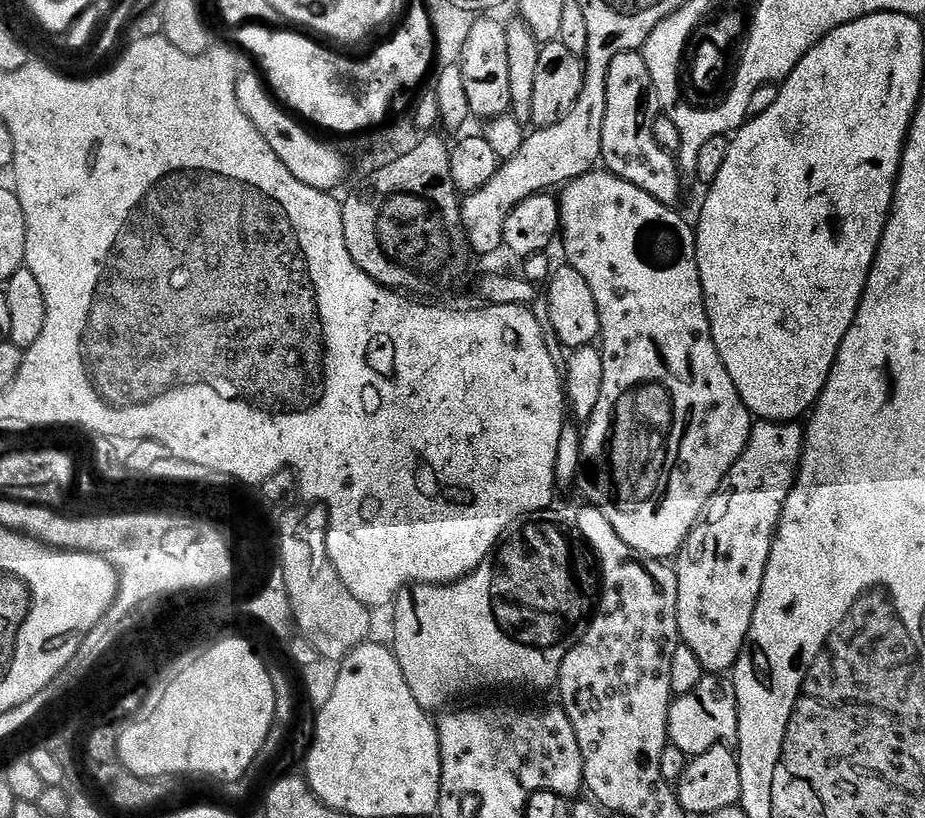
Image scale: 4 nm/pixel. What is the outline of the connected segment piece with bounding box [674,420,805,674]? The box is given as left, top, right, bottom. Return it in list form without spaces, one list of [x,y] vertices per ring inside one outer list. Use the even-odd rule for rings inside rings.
[[[762,420],[753,423],[746,450],[740,455],[738,462],[734,462],[710,502],[706,502],[706,510],[700,523],[692,529],[675,557],[680,639],[694,652],[698,662],[702,662],[705,673],[724,674],[735,669],[736,659],[747,645],[754,606],[758,602],[762,578],[766,574],[766,562],[772,553],[776,529],[780,527],[780,515],[790,490],[796,485],[800,456],[804,452],[804,434],[805,429],[796,422]]]

